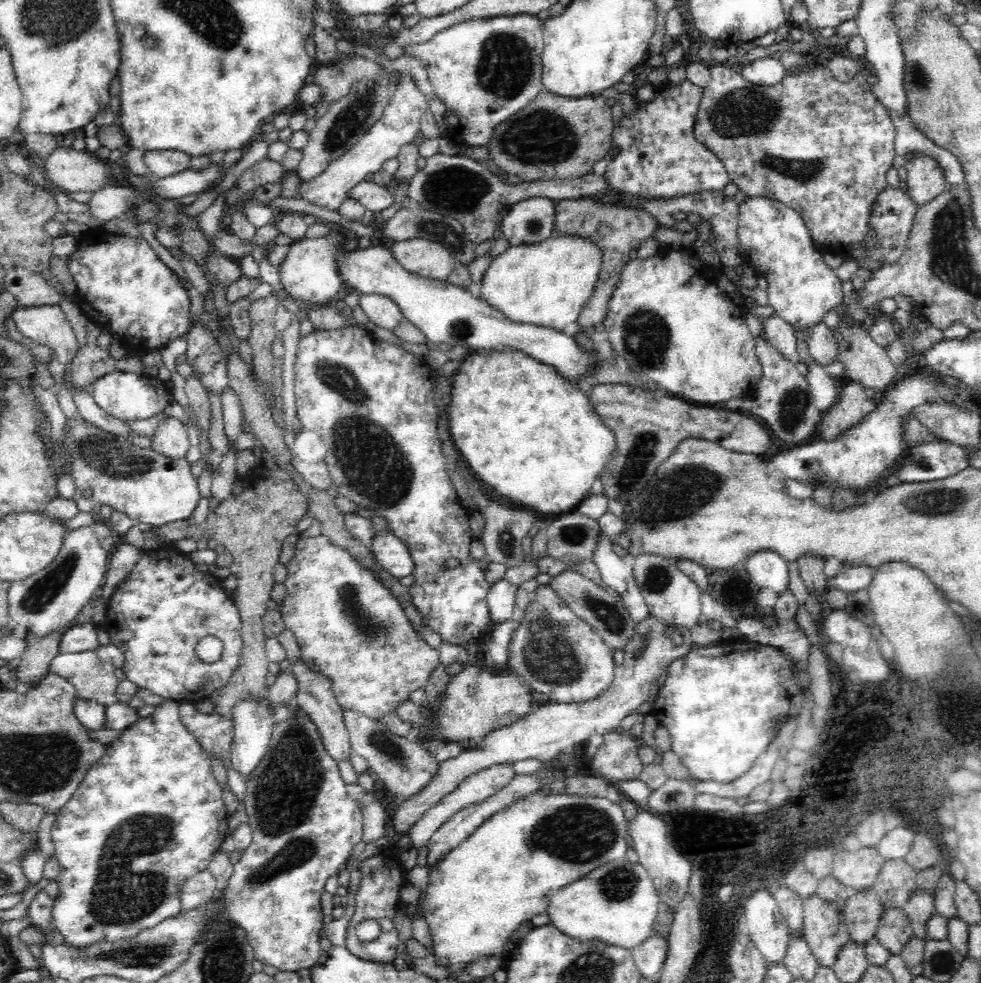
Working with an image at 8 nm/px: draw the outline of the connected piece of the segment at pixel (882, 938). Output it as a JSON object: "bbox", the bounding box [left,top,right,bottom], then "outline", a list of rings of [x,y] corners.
{"bbox":[875,907,913,955],"outline":[[[901,907],[885,909],[875,937],[891,954],[900,955],[906,942],[913,936],[913,926]]]}

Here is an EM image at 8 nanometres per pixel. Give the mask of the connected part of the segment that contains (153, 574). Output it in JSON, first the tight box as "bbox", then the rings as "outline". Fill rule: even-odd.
{"bbox":[105,545,243,703],"outline":[[[174,545],[144,551],[130,574],[118,585],[109,598],[105,629],[114,643],[124,652],[123,672],[140,689],[146,689],[162,699],[191,703],[208,702],[212,692],[218,690],[233,676],[243,647],[241,616],[234,599],[214,574],[196,570],[196,563]],[[214,636],[222,641],[220,658],[205,663],[196,656],[196,645],[202,638]]]}

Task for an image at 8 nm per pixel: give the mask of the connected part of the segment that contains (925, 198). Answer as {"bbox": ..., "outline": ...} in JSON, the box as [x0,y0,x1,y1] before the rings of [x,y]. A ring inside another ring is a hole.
{"bbox":[903,155,948,207],"outline":[[[931,155],[910,156],[903,165],[907,170],[904,188],[916,207],[936,198],[948,184],[941,163]]]}

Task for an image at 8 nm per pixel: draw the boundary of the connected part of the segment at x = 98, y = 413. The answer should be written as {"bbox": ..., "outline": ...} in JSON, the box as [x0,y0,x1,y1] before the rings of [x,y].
{"bbox":[72,387,132,439],"outline":[[[72,387],[72,394],[74,394],[73,399],[76,407],[78,408],[79,415],[90,424],[96,426],[96,428],[102,428],[122,436],[122,438],[130,439],[129,436],[132,434],[131,428],[127,425],[126,422],[114,418],[112,415],[104,412],[102,408],[99,408],[99,405],[94,401],[93,395],[88,394],[84,388]]]}

